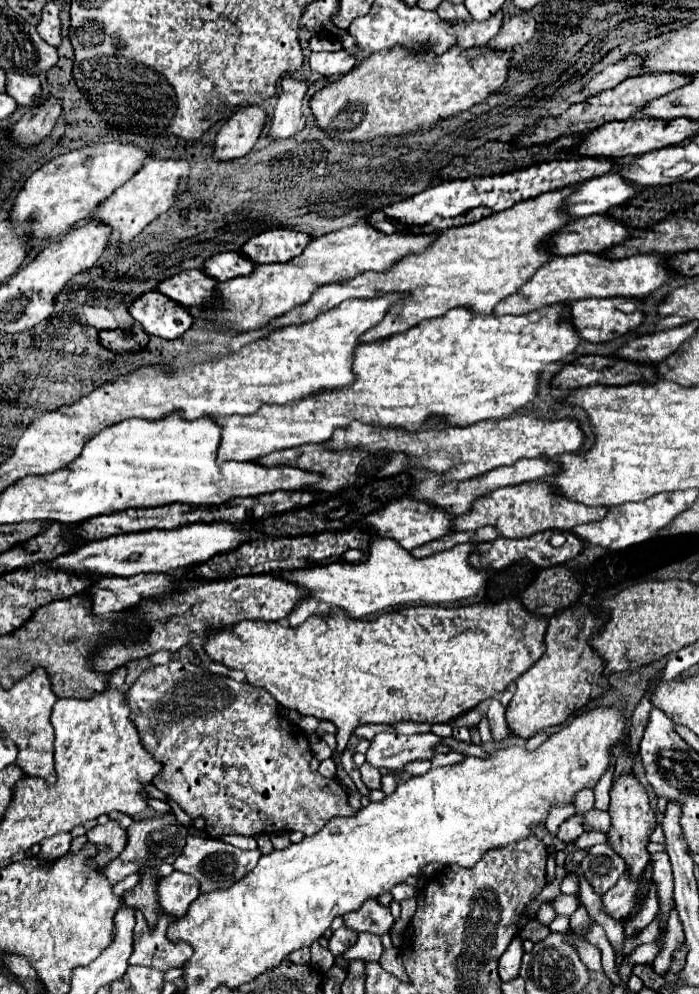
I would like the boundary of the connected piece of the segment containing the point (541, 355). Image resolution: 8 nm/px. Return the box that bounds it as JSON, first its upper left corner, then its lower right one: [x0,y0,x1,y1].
[215,304,581,460]

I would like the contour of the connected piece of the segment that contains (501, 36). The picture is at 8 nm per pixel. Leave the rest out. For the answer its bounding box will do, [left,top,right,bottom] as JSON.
[487,12,537,50]

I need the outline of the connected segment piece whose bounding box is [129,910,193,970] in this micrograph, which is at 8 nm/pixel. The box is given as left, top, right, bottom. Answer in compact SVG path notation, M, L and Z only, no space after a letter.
M141 910L135 912L135 918L137 918L135 946L129 964L169 970L169 968L185 966L185 960L193 956L193 948L189 948L189 944L173 944L165 936L165 930L173 922L173 916L169 916L167 912L159 914L155 926L149 926Z

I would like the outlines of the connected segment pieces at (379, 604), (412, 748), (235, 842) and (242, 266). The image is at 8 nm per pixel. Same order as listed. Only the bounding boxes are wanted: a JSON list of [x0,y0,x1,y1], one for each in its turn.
[[285,538,491,626],[365,732,441,770],[219,836,257,850],[203,252,255,282]]

